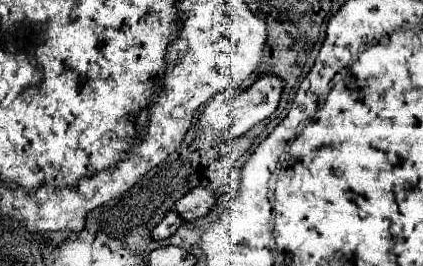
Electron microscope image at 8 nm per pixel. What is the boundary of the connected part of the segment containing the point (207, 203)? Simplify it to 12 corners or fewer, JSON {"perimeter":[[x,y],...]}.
{"perimeter":[[196,187],[176,203],[182,219],[208,215],[218,197]]}

